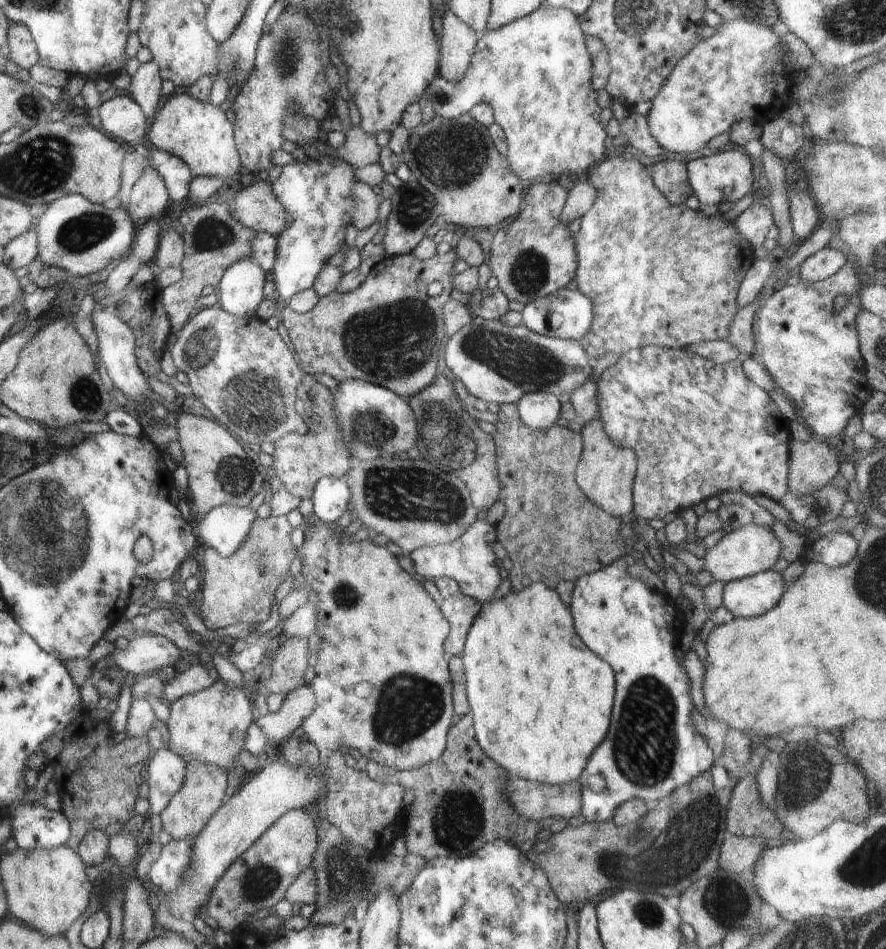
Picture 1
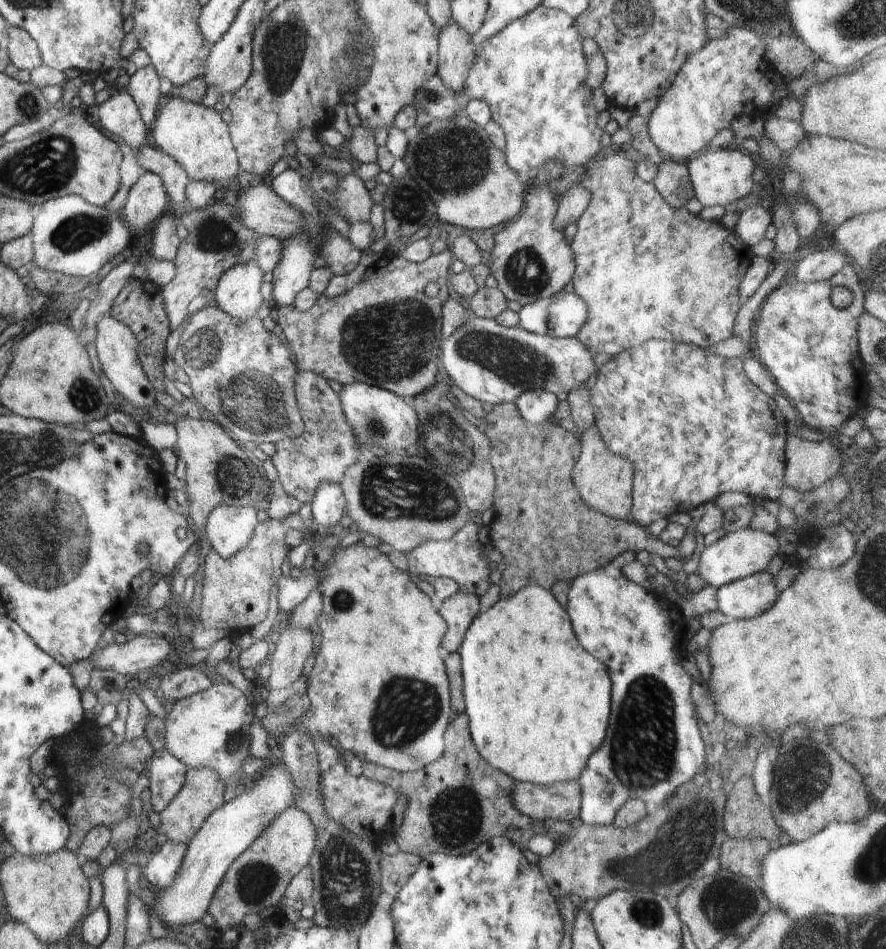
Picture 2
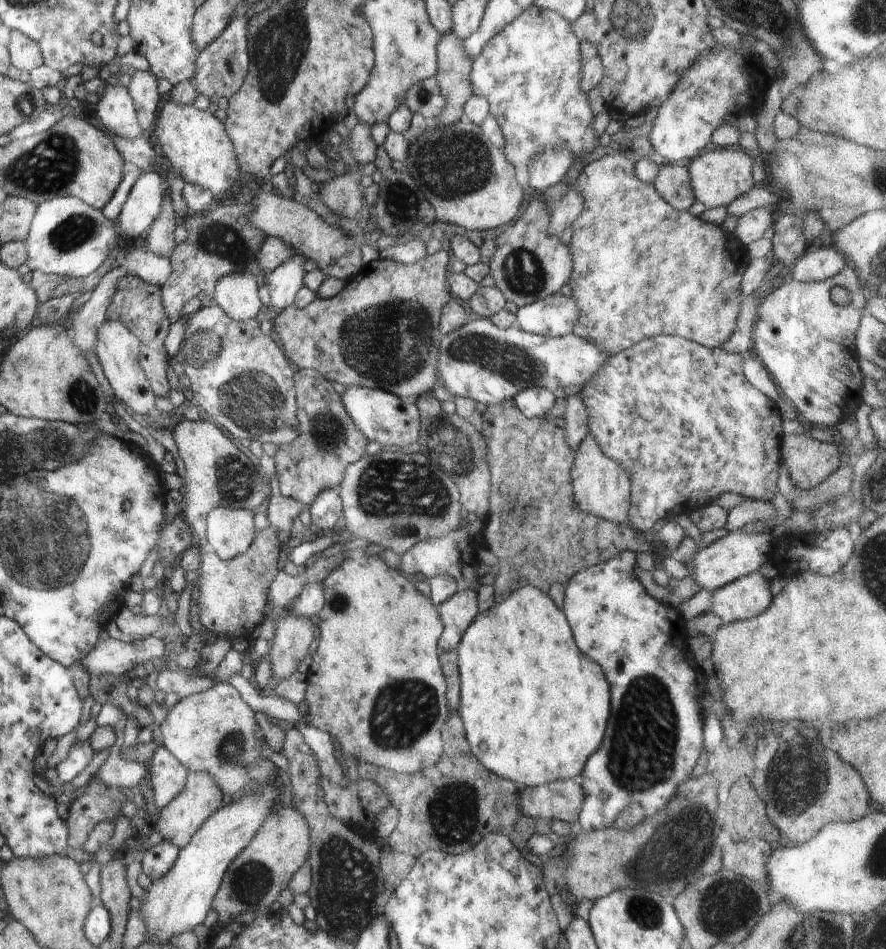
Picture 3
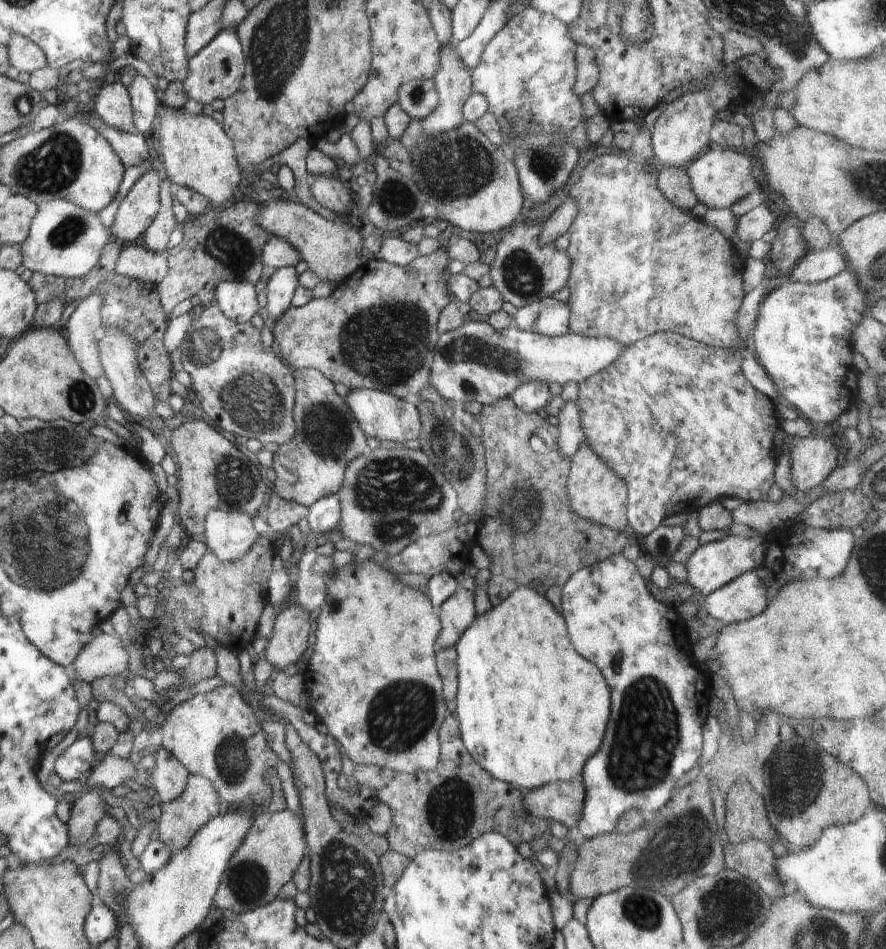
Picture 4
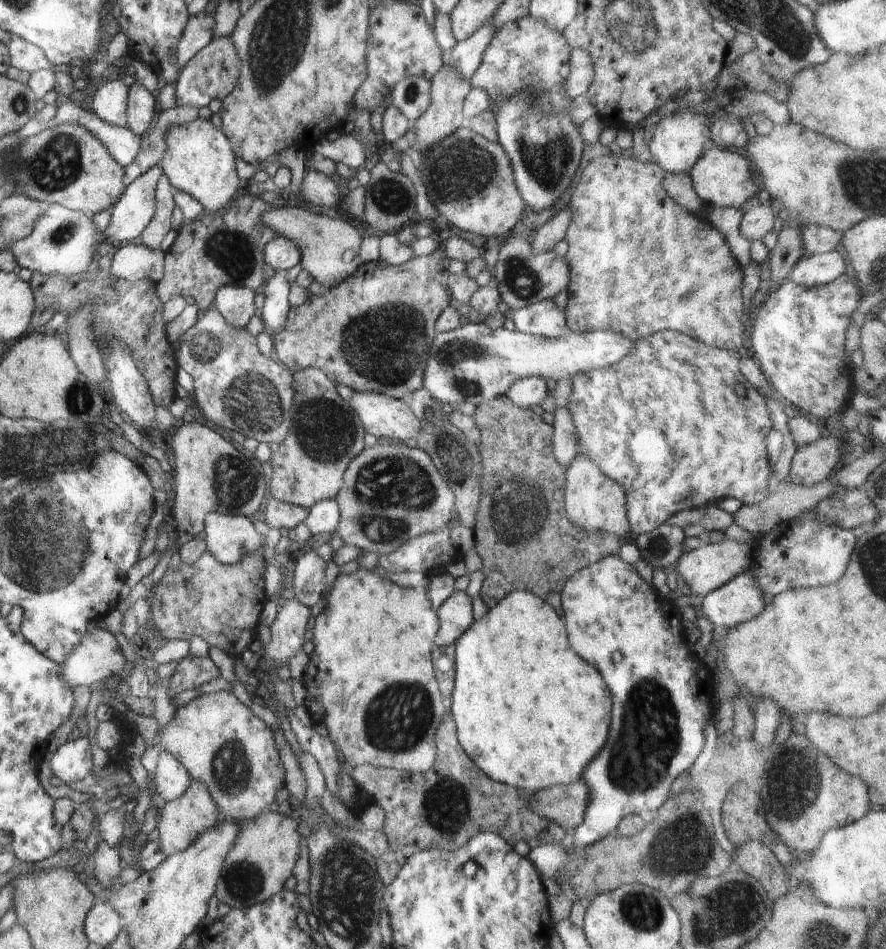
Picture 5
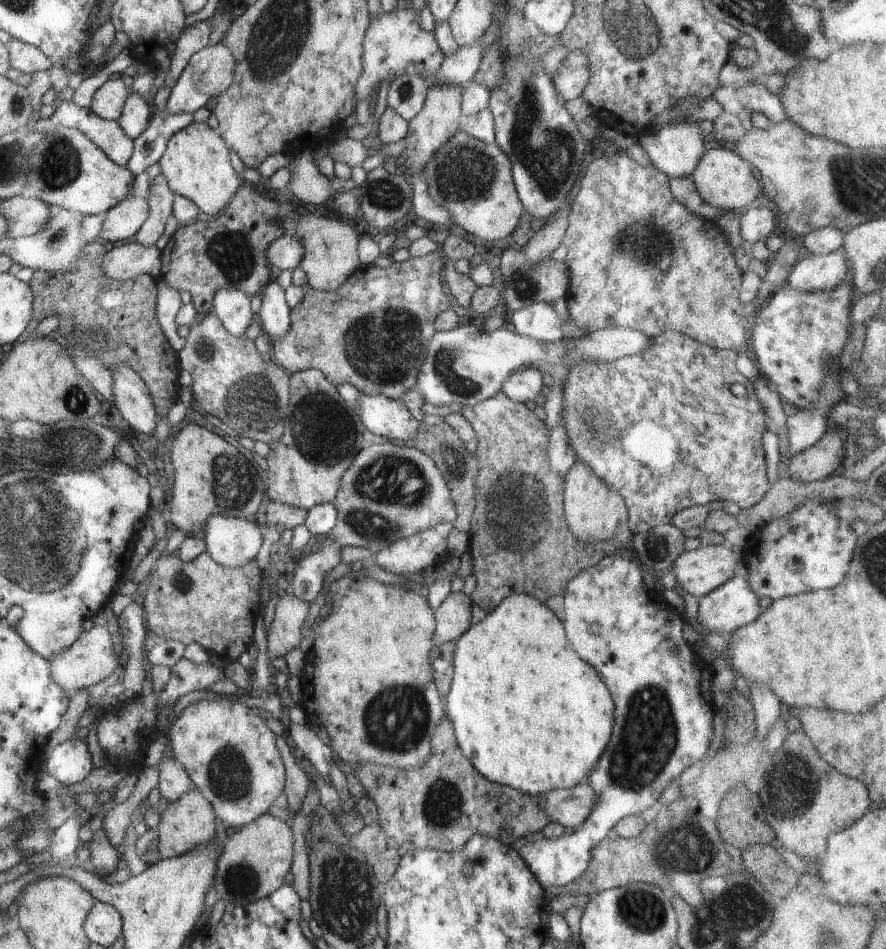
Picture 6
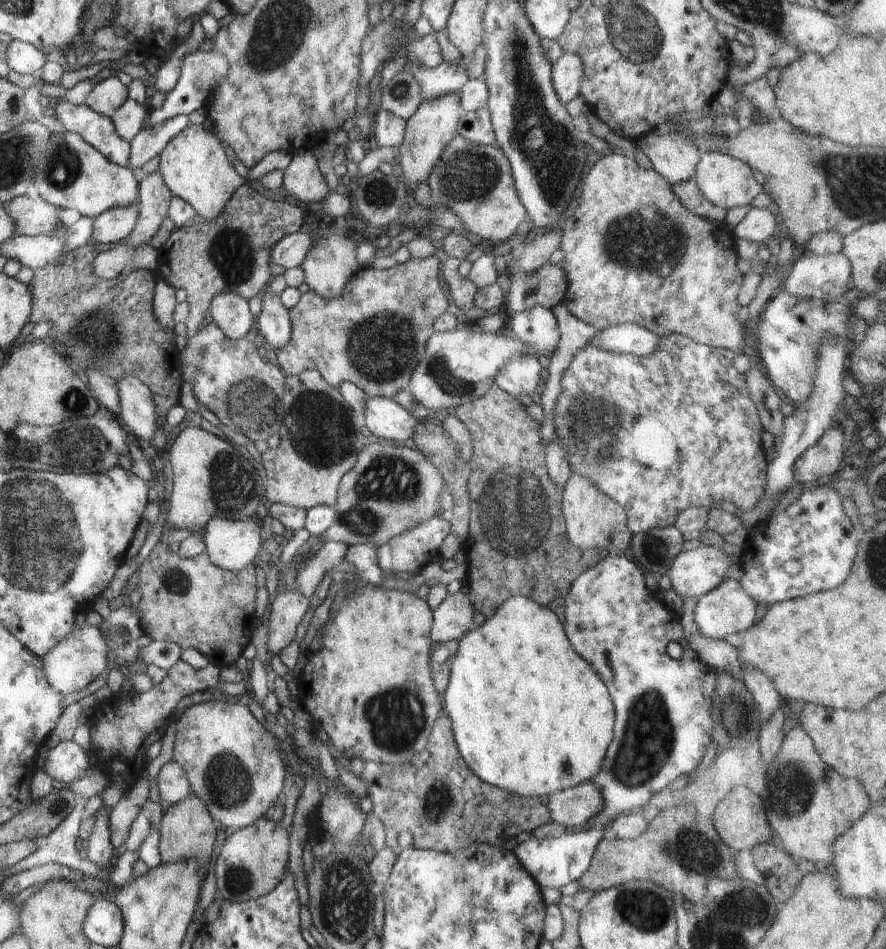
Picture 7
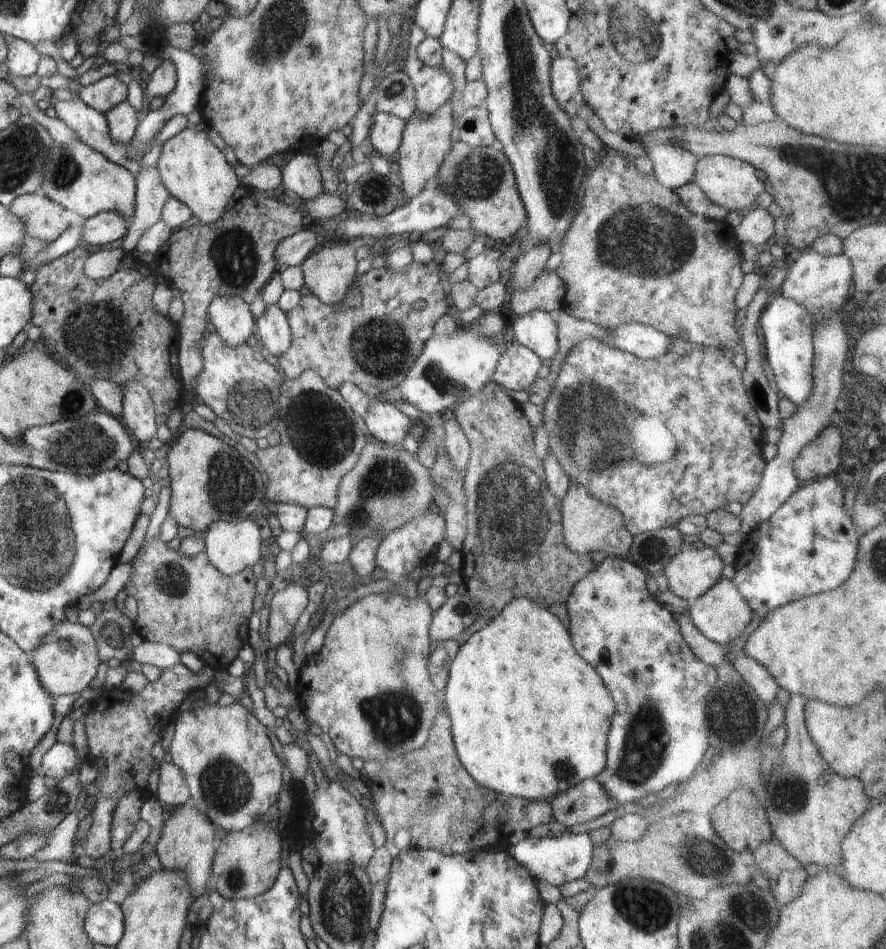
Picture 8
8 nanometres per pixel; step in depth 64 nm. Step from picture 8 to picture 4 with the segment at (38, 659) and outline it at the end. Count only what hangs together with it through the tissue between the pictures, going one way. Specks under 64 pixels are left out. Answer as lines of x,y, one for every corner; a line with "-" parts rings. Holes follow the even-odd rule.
107,633
96,634
88,646
80,652
80,656
71,664
70,668
76,672
78,678
84,682
96,680
98,676
114,676
126,668
126,652
118,642
118,636
108,636

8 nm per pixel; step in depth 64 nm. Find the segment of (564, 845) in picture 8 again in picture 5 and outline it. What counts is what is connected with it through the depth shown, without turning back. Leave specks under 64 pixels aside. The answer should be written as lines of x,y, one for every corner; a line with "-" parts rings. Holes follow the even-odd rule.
608,555
598,562
584,567
582,570
574,573
565,582
561,591
561,603
564,608
564,618
566,618
566,630
568,630
568,640
574,648
574,652
590,662
602,676
602,680
606,682
608,690
612,692
612,700
614,700
614,708
612,708
612,726
610,726
610,734
608,734
608,740
606,740
606,746
602,748
602,752
592,760
590,766
586,766
583,770
582,780
585,781
588,790
590,790
590,800
588,800
588,806
584,810
584,816
582,822
575,828
575,835
573,836
574,852
567,852
559,848
553,848
547,843
538,841
535,845
532,845
530,854
527,856
527,860
530,860
532,864
535,864
536,870
546,876
546,878
556,879
558,876
562,880
569,882
572,874
582,866
584,860
585,847
592,844
600,838
604,838
606,835
616,833
618,823
622,818
630,814
640,814
640,812
652,812
657,811
670,794
670,784
676,780
676,776
680,776
684,770
692,770
690,764
696,760
696,756
702,752
702,748
706,742
706,735
704,728
706,724
714,717
715,711
712,705
713,687
712,687
712,672
705,665
700,662
696,656
691,653
691,645
688,643
685,630
683,627
683,614
681,610
666,596
660,596
660,592
653,586
648,585
642,577
636,571
636,567
632,563
626,563
618,555

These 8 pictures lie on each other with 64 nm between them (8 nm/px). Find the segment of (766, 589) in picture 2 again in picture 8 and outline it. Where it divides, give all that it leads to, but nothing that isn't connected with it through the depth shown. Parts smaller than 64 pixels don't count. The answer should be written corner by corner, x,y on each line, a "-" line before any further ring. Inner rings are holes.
720,579
718,584
714,584
708,592
699,596
689,605
690,618
692,624
712,642
716,644
732,644
732,640
744,632
748,624
752,621
754,612
750,604
740,596
736,584
731,579

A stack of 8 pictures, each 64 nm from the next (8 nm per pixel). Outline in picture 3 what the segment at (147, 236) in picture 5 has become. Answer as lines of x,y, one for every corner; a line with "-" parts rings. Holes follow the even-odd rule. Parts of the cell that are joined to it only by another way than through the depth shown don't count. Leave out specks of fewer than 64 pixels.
164,186
164,190
162,210
147,232
146,246
152,254
169,257
176,246
174,230
180,221
175,216
170,193
166,186

